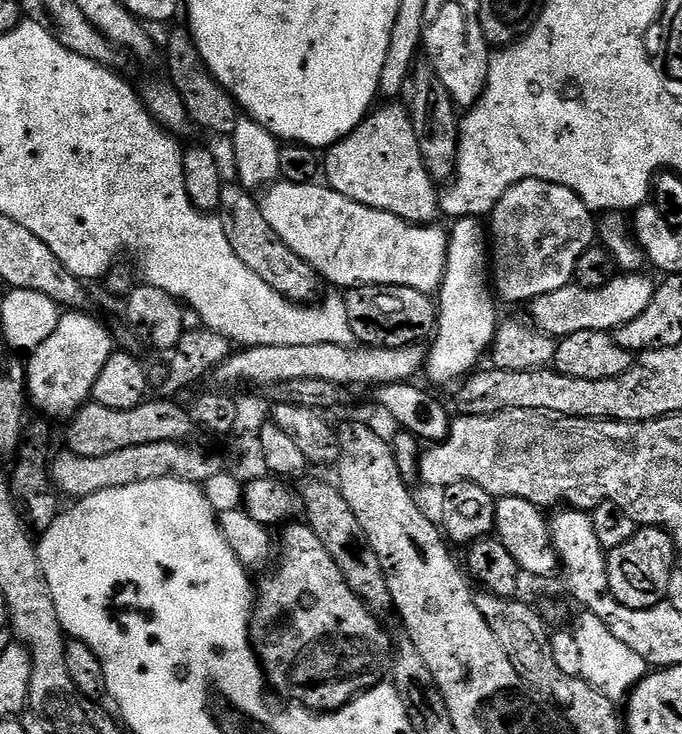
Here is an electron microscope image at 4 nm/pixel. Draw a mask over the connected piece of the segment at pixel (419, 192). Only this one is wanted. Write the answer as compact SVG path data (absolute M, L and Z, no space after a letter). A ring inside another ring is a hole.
M388 102L385 103L388 104L385 108L377 107L369 111L363 122L349 136L327 149L322 160L322 176L327 187L333 188L338 194L362 206L389 212L408 221L409 224L430 224L437 219L435 216L441 215L441 193L438 191L437 181L433 180L422 162L422 154L418 150L418 138L414 138L412 113L405 105L403 108L396 103L400 102Z

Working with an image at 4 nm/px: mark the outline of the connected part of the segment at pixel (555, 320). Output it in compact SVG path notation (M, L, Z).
M617 274L606 286L598 290L586 290L573 282L562 290L542 294L531 301L530 320L540 331L553 338L563 338L578 334L578 330L598 330L612 332L623 324L634 322L652 304L654 284L644 274Z

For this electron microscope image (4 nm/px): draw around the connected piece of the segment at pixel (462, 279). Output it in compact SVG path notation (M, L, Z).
M466 216L455 221L448 232L448 257L444 280L438 293L438 319L432 349L426 352L426 373L436 384L455 385L477 367L480 355L487 353L496 336L497 297L490 283L489 237L479 219Z

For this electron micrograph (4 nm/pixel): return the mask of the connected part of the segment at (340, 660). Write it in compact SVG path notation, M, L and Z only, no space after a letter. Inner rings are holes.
M292 522L283 532L280 544L278 540L280 565L258 584L254 596L250 639L267 683L271 687L273 684L288 699L285 701L295 702L317 713L334 712L385 679L385 669L383 672L379 662L372 656L387 661L390 648L384 645L384 636L376 629L375 622L371 620L373 617L366 611L366 605L358 599L354 590L350 590L338 566L330 554L326 554L322 542L318 542L314 530L307 523Z

